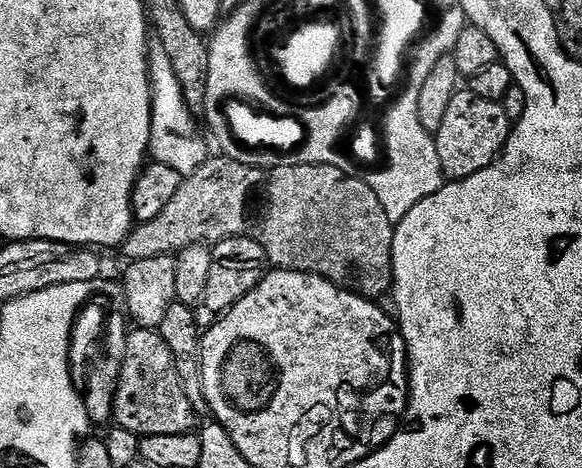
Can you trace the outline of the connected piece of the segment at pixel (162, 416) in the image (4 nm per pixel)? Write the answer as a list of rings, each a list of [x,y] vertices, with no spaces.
[[[130,329],[126,340],[128,351],[124,355],[124,367],[120,371],[120,379],[116,387],[114,400],[113,424],[124,431],[132,431],[140,438],[152,435],[182,435],[195,432],[196,414],[192,403],[188,403],[188,395],[184,395],[184,383],[180,379],[180,371],[176,371],[176,359],[172,351],[168,351],[168,343],[164,343],[161,332],[156,329]]]

